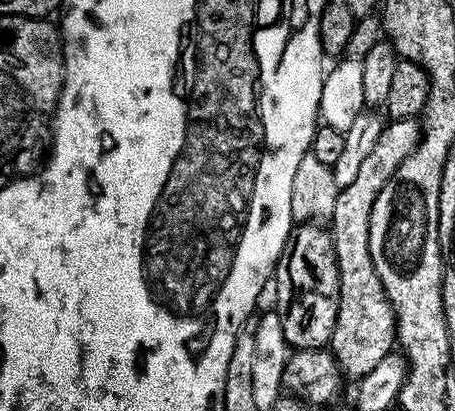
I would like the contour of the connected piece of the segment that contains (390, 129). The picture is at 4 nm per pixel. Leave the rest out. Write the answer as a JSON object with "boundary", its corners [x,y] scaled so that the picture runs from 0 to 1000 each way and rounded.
{"boundary":[[[857,292],[844,307],[833,338],[824,338],[824,358],[815,358],[815,370],[807,375],[807,387],[789,406],[780,436],[774,445],[763,445],[763,455],[747,460],[736,484],[736,513],[727,530],[727,564],[736,591],[736,630],[745,650],[745,766],[732,808],[727,856],[760,920],[791,922],[802,917],[807,903],[818,903],[853,859],[866,856],[868,849],[873,779],[864,764],[859,737],[842,708],[842,689],[824,659],[824,640],[815,640],[815,611],[811,608],[815,504],[824,494],[833,465],[842,465],[842,455],[859,436],[859,426],[868,426],[877,397],[886,397],[886,387],[895,387],[895,377],[903,377],[903,367],[923,341],[925,304],[914,292]]]}

